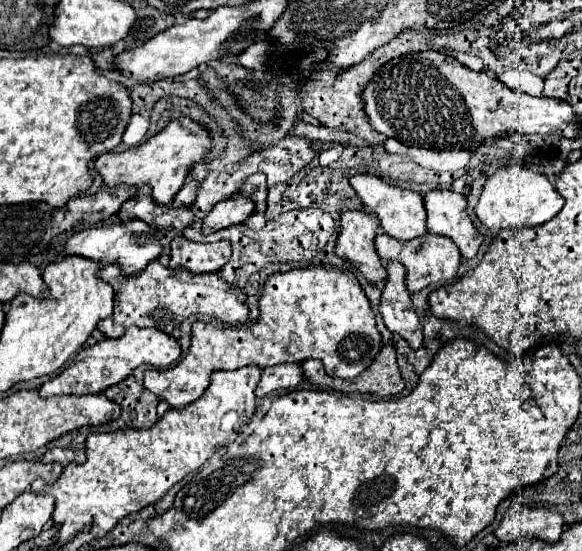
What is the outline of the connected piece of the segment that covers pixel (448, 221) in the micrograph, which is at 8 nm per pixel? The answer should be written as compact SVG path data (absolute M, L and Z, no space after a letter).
M430 191L424 195L428 231L450 237L464 259L472 259L482 245L482 235L466 215L466 197L454 191Z

